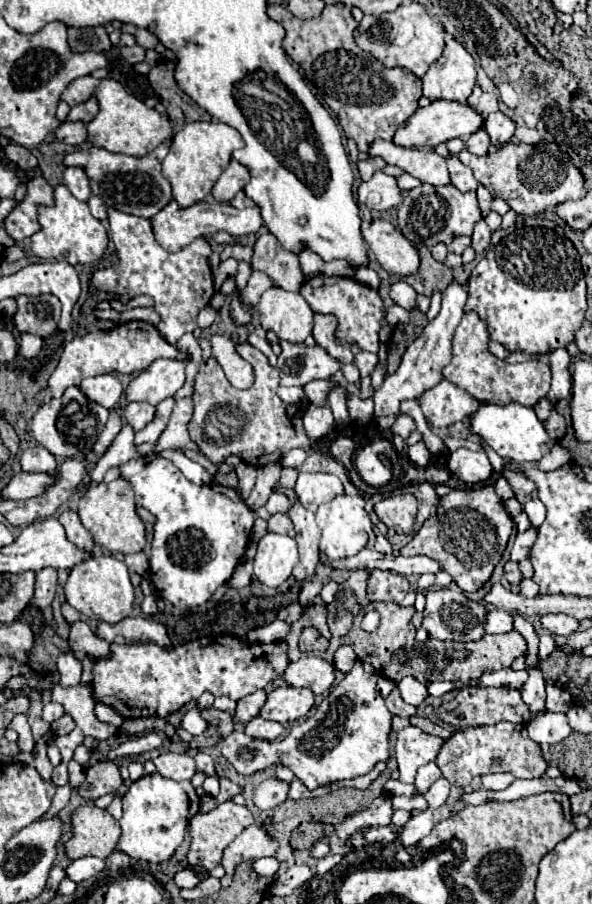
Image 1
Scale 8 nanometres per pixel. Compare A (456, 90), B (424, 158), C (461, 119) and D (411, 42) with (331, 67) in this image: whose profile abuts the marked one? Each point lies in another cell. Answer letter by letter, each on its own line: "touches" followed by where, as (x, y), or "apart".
A: touches (421, 87)
B: touches (375, 140)
C: touches (402, 122)
D: touches (380, 61)

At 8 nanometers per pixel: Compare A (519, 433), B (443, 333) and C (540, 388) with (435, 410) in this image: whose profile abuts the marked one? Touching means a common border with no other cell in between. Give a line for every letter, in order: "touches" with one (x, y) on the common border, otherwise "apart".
A: touches (475, 410)
B: touches (429, 388)
C: touches (462, 388)

